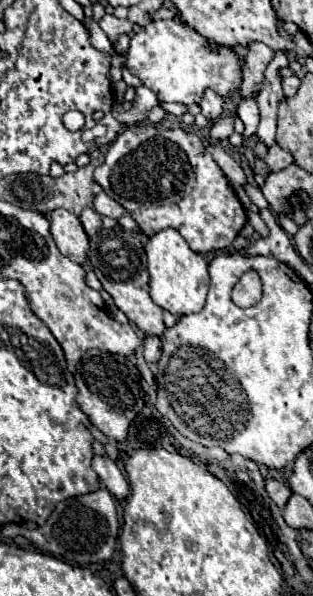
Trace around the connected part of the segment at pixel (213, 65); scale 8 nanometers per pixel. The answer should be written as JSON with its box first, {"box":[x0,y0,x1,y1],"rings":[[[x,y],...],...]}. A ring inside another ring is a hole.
{"box":[128,18,242,106],"rings":[[[176,18],[152,20],[130,40],[128,70],[152,88],[160,102],[182,102],[186,106],[198,104],[200,94],[208,86],[220,90],[220,94],[228,98],[242,82],[242,60],[232,48],[216,46],[220,50],[220,54],[216,54],[208,44],[212,42]]]}

